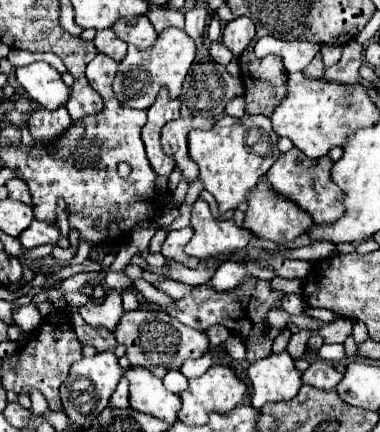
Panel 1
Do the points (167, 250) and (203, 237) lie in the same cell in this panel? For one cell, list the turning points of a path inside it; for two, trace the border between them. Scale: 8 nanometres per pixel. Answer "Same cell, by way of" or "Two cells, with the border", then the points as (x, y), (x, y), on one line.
Two cells, with the border (190, 226), (192, 226), (193, 229), (193, 237), (192, 239), (190, 239), (190, 242), (185, 246), (185, 252), (188, 255), (197, 257), (199, 260)

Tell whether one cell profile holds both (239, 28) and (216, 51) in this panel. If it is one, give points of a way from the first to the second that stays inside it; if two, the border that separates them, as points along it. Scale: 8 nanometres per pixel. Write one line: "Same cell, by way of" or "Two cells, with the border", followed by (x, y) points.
Two cells, with the border (221, 40), (221, 42), (224, 43), (224, 45), (233, 53), (234, 57)

